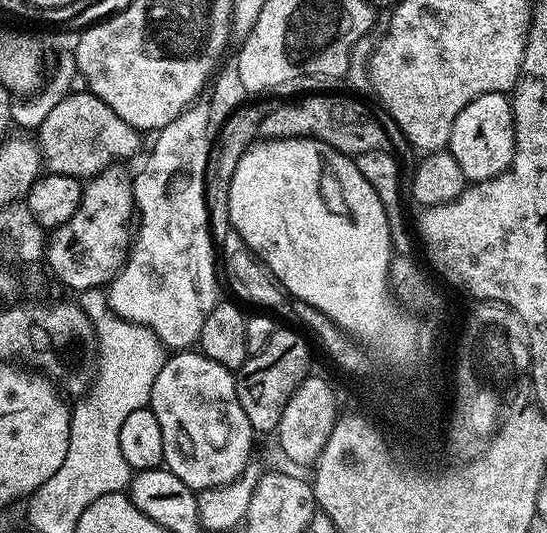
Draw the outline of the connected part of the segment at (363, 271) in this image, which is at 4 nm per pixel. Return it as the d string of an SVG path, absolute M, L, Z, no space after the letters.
M256 139L241 154L227 195L230 227L279 281L284 293L315 307L340 329L360 327L361 318L383 301L386 272L392 267L391 225L373 186L365 182L354 159L325 142Z

